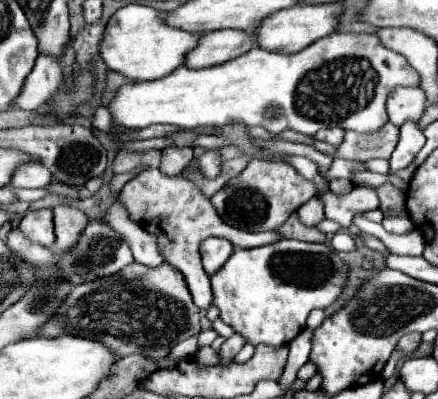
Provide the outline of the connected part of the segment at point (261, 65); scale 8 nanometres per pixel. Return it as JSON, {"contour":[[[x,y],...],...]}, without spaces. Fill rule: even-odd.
{"contour":[[[333,32],[295,54],[277,54],[277,52],[267,52],[263,48],[255,48],[243,56],[237,56],[233,60],[227,60],[211,68],[191,70],[179,66],[171,74],[159,80],[123,84],[121,88],[117,88],[109,104],[109,112],[115,126],[129,130],[147,128],[153,124],[173,124],[185,130],[193,130],[197,126],[219,128],[227,124],[243,124],[243,126],[263,126],[267,132],[295,130],[307,136],[313,136],[317,130],[329,126],[339,126],[343,130],[355,130],[355,132],[375,132],[379,130],[379,126],[387,122],[385,100],[391,88],[399,84],[415,86],[417,82],[419,74],[409,66],[409,62],[397,52],[385,48],[375,34]]]}

